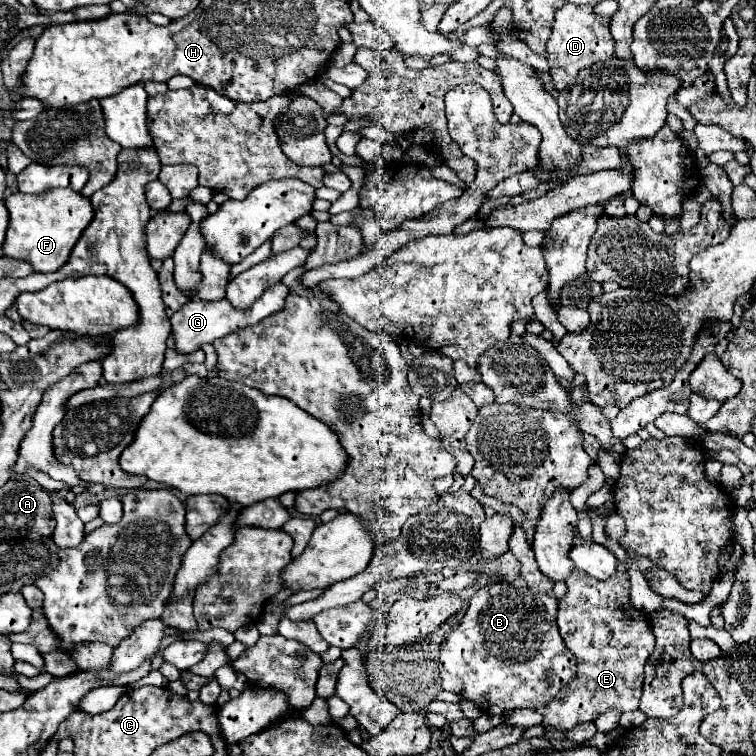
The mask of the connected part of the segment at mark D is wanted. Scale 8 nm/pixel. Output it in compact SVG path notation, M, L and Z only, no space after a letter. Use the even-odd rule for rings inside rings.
M565 3L553 23L551 39L547 41L547 61L549 61L549 73L553 77L553 85L557 91L565 89L565 85L571 83L571 79L577 77L579 69L589 67L597 61L607 61L613 57L613 37L609 33L609 17L597 17L589 5L573 5Z

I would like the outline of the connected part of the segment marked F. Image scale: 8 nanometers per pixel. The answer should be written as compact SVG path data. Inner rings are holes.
M63 187L49 189L39 195L13 193L5 199L5 205L9 209L9 229L3 251L7 257L29 261L37 273L61 269L67 263L73 245L95 217L89 197Z

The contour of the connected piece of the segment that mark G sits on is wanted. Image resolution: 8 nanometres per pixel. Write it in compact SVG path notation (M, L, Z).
M275 283L273 287L269 287L251 307L247 309L239 309L233 307L227 299L221 301L187 301L173 317L173 335L175 335L175 345L179 353L193 353L197 351L201 345L205 343L213 343L215 339L221 339L229 333L233 333L235 329L247 327L247 325L255 325L259 321L263 321L269 315L279 313L285 307L285 299L291 293L291 289L283 283Z

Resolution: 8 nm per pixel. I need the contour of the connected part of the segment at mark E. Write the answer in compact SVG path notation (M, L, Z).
M575 569L565 579L565 583L567 583L567 593L559 601L557 625L567 649L577 659L577 675L565 687L561 687L561 693L557 693L557 697L549 705L541 705L535 709L543 717L541 727L557 731L571 731L581 723L591 723L609 709L617 709L621 713L639 709L639 697L643 691L643 665L655 649L655 637L651 631L651 623L647 621L649 619L647 613L635 609L629 601L631 585L629 585L629 575L625 571L613 573L607 581L599 581Z

